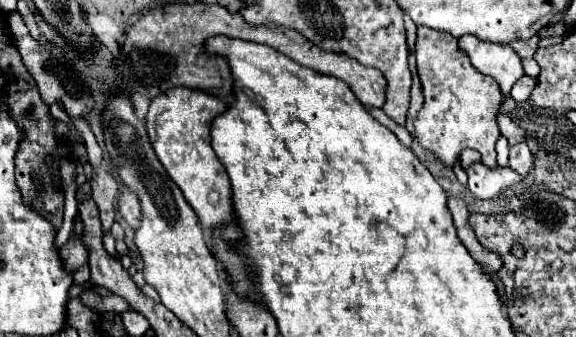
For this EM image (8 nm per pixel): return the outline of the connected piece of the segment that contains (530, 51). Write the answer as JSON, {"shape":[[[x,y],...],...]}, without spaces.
{"shape":[[[533,37],[529,41],[515,41],[513,43],[513,49],[517,51],[517,55],[521,59],[527,59],[527,57],[533,57],[535,51],[537,51],[537,43],[539,43],[539,37]]]}

